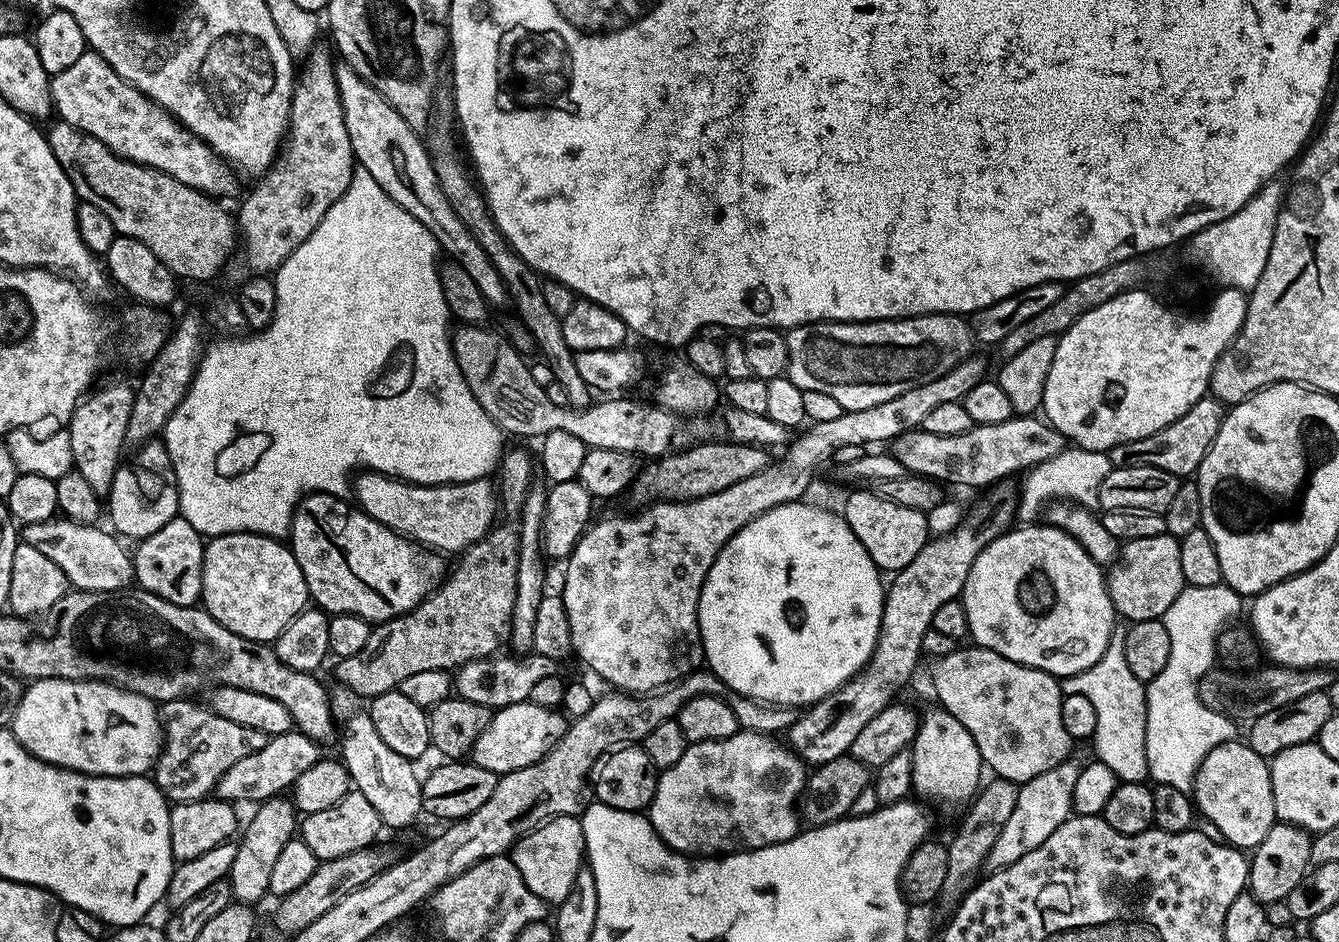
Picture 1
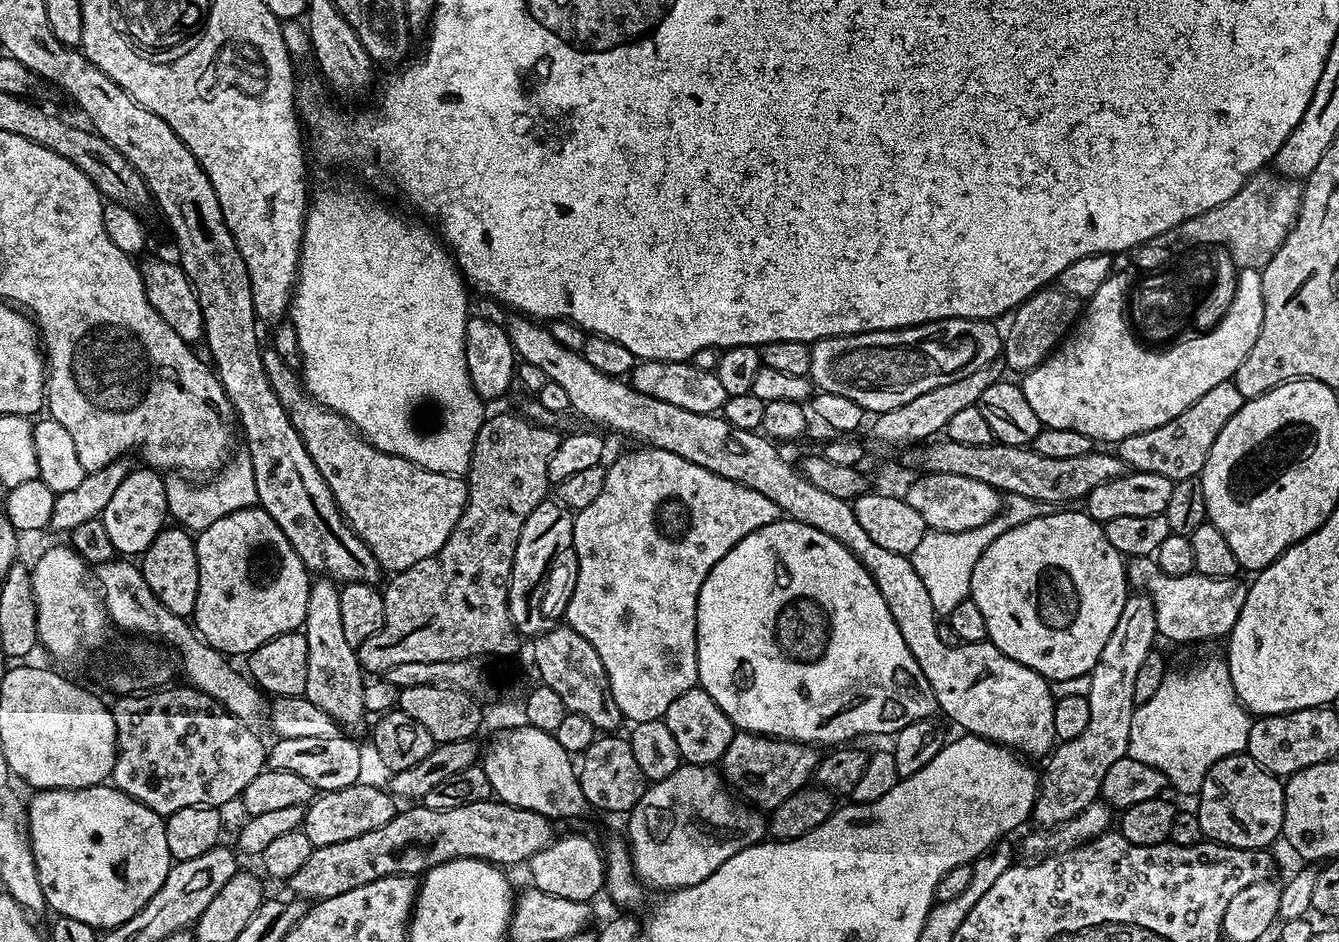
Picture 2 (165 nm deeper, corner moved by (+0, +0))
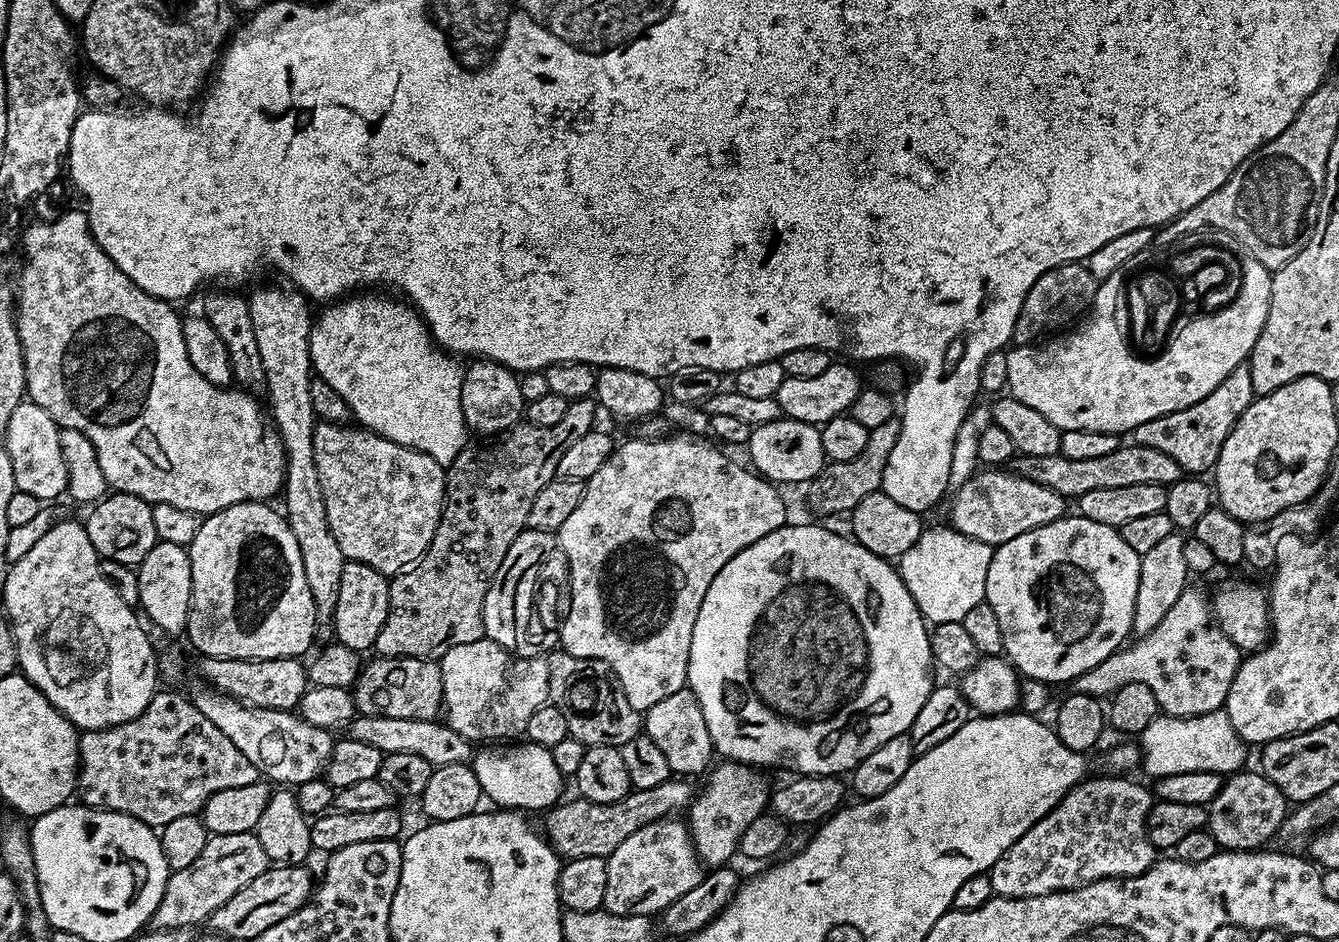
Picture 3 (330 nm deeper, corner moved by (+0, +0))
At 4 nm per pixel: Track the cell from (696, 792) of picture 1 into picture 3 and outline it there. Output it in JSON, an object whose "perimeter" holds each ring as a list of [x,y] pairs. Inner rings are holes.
{"perimeter":[[[669,818],[650,822],[650,826],[642,826],[642,830],[634,830],[618,850],[614,850],[606,858],[606,894],[604,895],[603,911],[619,916],[646,916],[655,917],[664,911],[670,902],[682,898],[686,890],[694,890],[702,879],[702,865],[700,857],[696,855],[696,848],[692,845],[692,834],[687,823],[680,818]]]}

